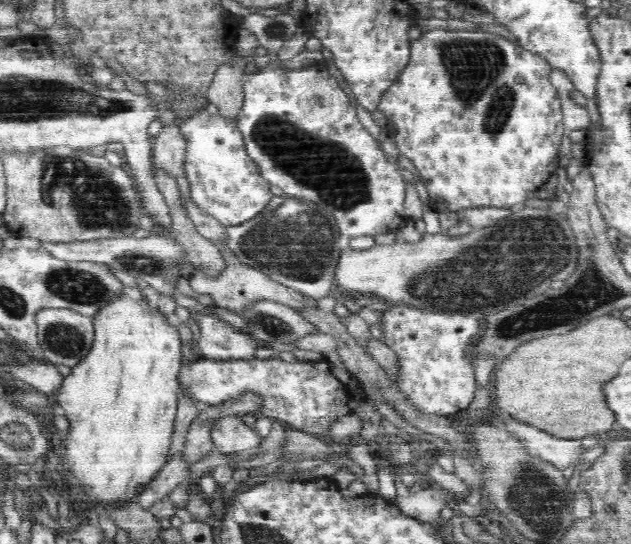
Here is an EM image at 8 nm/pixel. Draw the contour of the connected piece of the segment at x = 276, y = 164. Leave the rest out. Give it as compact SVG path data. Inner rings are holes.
M323 58L301 69L264 68L247 76L243 104L236 121L246 151L274 190L282 189L290 198L310 199L322 207L322 211L334 216L344 243L352 237L396 233L411 219L404 212L405 180L400 167L360 124L355 107L350 105L336 78L328 72L329 64L330 61Z

